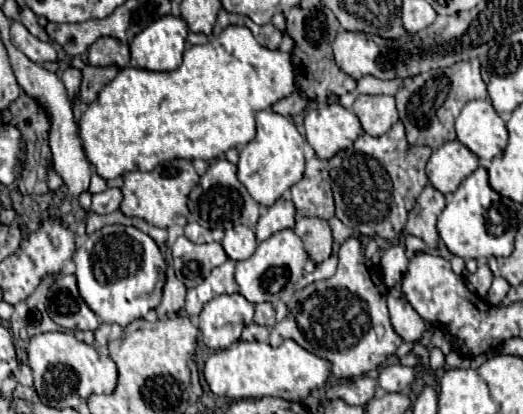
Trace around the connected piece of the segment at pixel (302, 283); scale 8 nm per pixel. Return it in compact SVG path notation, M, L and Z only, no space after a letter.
M332 254L329 259L316 265L316 268L312 273L306 274L299 282L297 282L297 284L295 284L296 290L301 289L314 281L330 278L335 274L337 264L337 255Z

